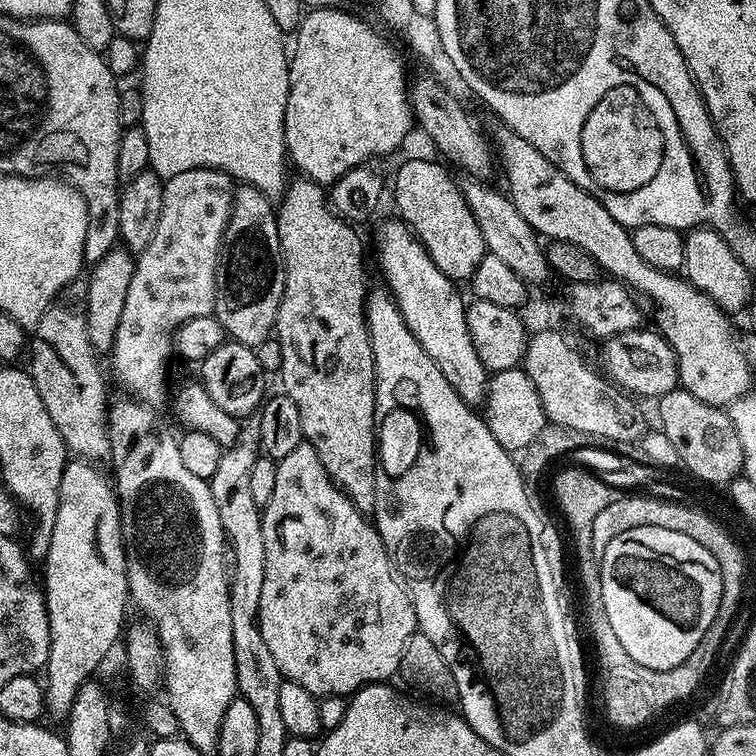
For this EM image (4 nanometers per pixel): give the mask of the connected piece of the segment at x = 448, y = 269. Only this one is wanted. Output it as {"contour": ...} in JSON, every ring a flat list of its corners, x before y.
{"contour":[[408,160,396,172,396,208,399,219,411,228,428,256,453,282,467,281,486,255,482,230,464,201,459,183,440,164]]}

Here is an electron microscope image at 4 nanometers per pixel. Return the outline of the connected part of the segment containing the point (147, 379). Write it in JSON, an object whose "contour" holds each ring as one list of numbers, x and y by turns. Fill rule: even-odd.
{"contour":[[193,166,177,176,169,175,167,179,163,181,164,202,160,210,160,225,156,228,154,238,139,253,138,267,129,282,125,308,110,351,112,372,120,379,121,386,129,388,132,391,129,393,152,406,159,405,159,400,164,396,168,355,172,356,174,352,169,333,164,333,160,324,176,326,195,316,207,316,213,311,216,299,214,273,218,268,234,195,233,177,223,170]]}

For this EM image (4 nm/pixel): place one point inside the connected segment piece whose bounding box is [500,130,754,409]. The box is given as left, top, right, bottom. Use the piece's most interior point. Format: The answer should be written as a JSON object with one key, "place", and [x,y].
{"place":[711,365]}

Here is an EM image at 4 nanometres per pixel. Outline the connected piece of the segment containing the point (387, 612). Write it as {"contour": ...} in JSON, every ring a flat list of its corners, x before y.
{"contour":[[302,442,294,446,294,450,286,454,286,458,278,461,274,474,274,491,271,492,268,501,262,505,260,521,262,522,262,542,266,542,266,578,262,582,262,598,260,599,260,633,262,642,266,642,274,662,278,662,281,677,298,682,298,686,306,686,306,690,313,692,317,698,325,696,348,698,368,684,383,684,391,681,397,675,408,640,418,632,416,608,412,604,412,597,405,581,402,576,400,581,400,576,396,573,391,558,388,557,391,556,390,550,377,534,375,523,365,513,359,512,350,502,347,494,328,477,314,446]]}

